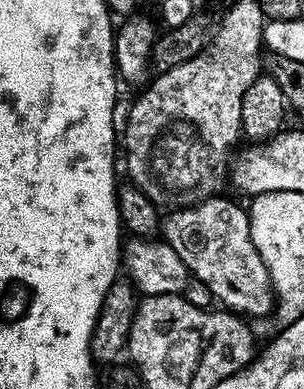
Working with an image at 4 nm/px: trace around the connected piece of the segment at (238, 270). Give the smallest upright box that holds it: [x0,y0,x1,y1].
[160,194,276,317]

